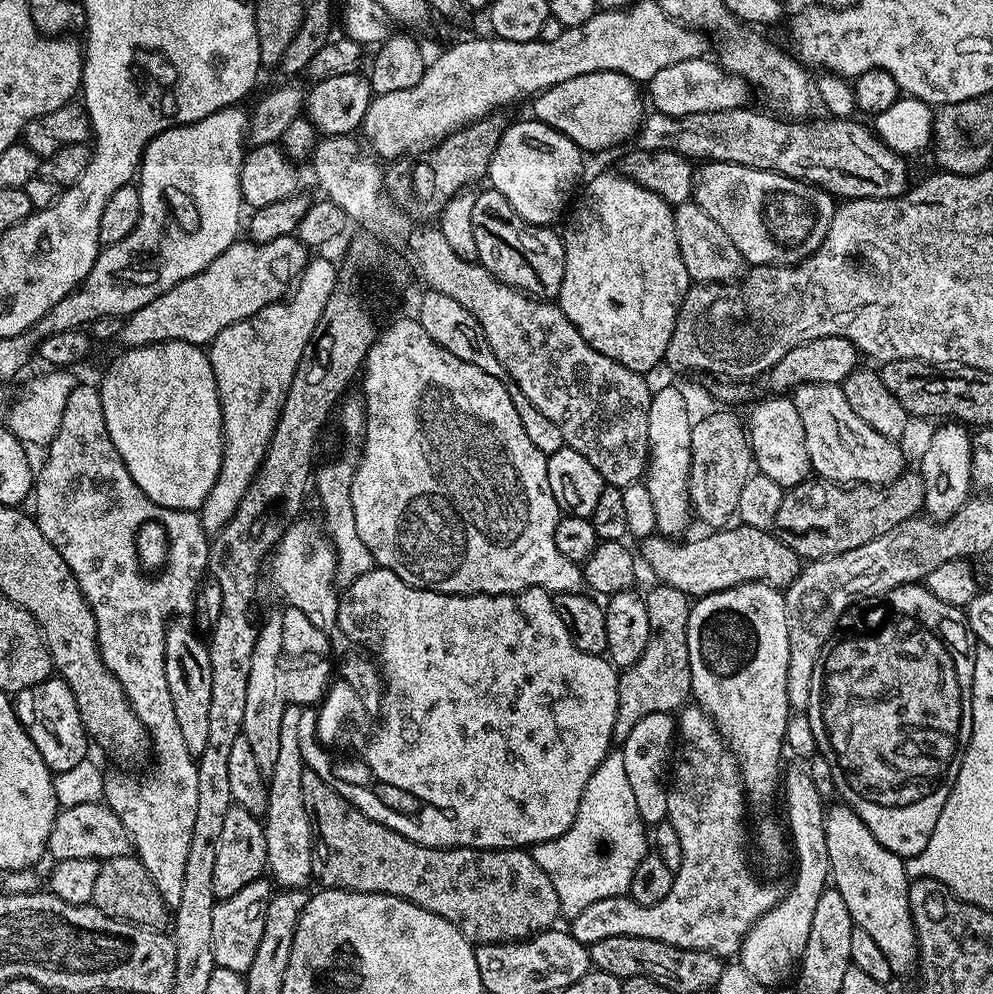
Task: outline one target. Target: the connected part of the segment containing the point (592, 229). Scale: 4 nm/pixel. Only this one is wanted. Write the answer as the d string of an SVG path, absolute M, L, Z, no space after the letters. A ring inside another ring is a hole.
M616 170L600 172L588 185L586 184L583 185L583 188L585 187L584 193L582 193L583 188L579 193L579 196L581 195L580 201L578 201L578 196L578 199L571 205L570 211L567 213L566 221L568 220L568 225L562 228L564 277L562 278L558 303L560 309L566 314L566 318L570 318L570 322L582 334L582 338L586 338L588 345L594 350L598 350L598 354L602 354L630 370L648 374L648 371L656 363L661 363L664 360L670 342L670 334L674 334L680 302L684 299L684 295L688 293L690 287L690 281L686 274L686 262L682 262L682 250L678 246L678 234L674 226L674 208L673 205L663 200L658 193L646 190L646 186L638 186L638 182L634 182L628 176L620 175L619 171Z

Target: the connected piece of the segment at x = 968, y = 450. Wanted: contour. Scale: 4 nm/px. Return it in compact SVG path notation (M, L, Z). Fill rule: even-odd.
M944 422L932 436L932 441L920 456L918 471L924 483L923 511L939 522L948 520L970 499L972 483L972 436L969 429L959 422Z

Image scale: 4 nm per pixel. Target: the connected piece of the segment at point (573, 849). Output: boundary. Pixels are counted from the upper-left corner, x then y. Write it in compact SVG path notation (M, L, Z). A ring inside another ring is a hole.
M620 750L609 751L608 756L598 766L598 770L594 770L582 794L582 802L578 806L578 814L570 830L566 830L566 834L553 840L534 844L530 849L534 862L538 862L538 866L546 870L550 882L554 882L561 917L577 916L582 914L582 910L586 910L586 906L594 902L602 902L602 898L614 898L627 893L630 878L634 878L634 870L638 870L638 862L642 862L644 855L650 851L650 836L644 831L646 831L644 819L638 814L638 805L634 802L634 790L630 790L630 782L626 778L624 753Z

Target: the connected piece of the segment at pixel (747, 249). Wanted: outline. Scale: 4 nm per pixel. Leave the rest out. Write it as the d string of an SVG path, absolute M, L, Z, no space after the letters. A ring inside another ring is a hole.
M721 160L699 165L694 176L694 203L722 226L726 238L752 266L787 266L813 256L822 246L838 207L832 194L814 184Z

